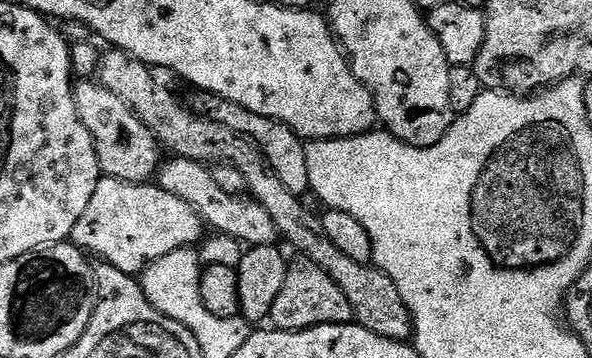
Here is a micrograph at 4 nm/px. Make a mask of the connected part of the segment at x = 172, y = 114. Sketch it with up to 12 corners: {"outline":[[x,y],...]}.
{"outline":[[111,49],[98,80],[168,154],[232,165],[276,234],[345,291],[355,321],[410,342],[393,279],[333,247],[255,144]]}

